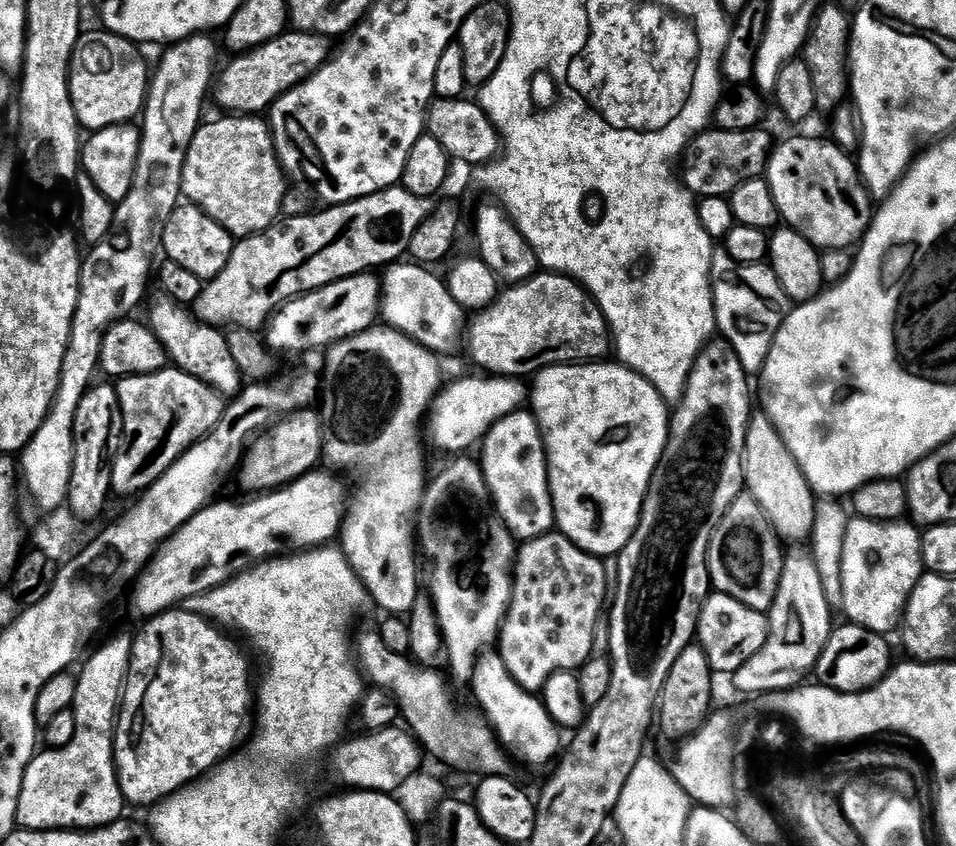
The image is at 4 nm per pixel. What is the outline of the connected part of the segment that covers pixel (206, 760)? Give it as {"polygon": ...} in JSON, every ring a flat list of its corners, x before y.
{"polygon":[[169,610,160,613,159,616,151,617,145,624,148,625,141,630,140,638,138,636,132,641,132,655,128,658,128,676,124,680,124,690,120,697,120,710,116,717,116,735,112,737,112,759,116,761,116,777,125,801,129,805,148,804,147,806,155,806,166,797,173,796,185,784,199,780,204,773,219,764,241,743,240,731,244,728,244,714,248,710,248,680,244,677,244,660,224,638,225,633,217,625,205,620,196,612]]}

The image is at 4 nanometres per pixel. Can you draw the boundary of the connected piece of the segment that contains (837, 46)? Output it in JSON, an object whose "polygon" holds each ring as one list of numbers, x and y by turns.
{"polygon":[[825,3,821,7,808,32,808,40,802,45,802,58,810,66,810,78,814,78,816,112,820,114,835,112,837,106,845,103,850,92,850,45,853,21,849,13,839,3,836,4]]}

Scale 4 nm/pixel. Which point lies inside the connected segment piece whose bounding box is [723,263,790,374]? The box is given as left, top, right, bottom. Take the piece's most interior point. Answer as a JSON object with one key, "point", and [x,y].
{"point":[751,344]}

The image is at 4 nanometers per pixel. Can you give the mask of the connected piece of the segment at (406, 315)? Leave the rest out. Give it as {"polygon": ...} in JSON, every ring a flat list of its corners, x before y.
{"polygon":[[397,262,387,265,382,272,382,320,387,327,395,328,403,336,409,336,417,340,423,348,427,348,433,354,440,352,452,352,456,343,461,343,462,333,466,328,466,312,454,302,447,283,435,276,434,271,423,264,415,262]]}

